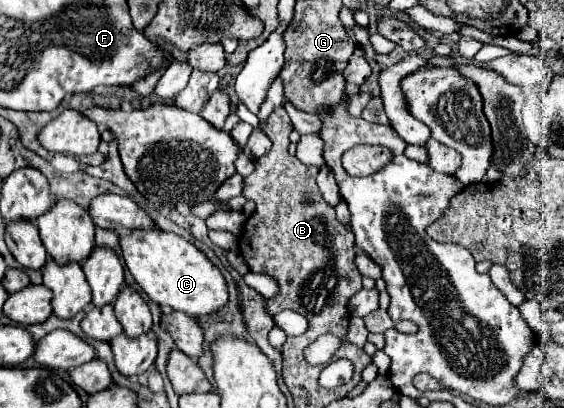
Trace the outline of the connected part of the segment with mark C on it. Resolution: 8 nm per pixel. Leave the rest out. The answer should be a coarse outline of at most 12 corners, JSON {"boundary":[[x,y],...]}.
{"boundary":[[162,229],[120,247],[158,305],[194,319],[226,307],[224,275],[200,249]]}

